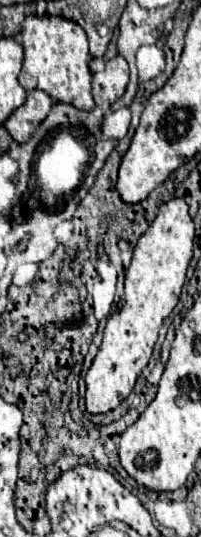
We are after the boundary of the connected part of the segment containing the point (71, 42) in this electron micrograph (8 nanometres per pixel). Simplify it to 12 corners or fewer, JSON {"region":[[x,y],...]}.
{"region":[[26,17],[20,85],[90,111],[84,29]]}

